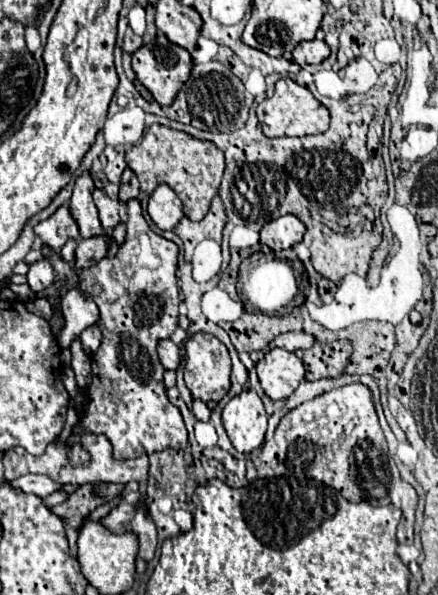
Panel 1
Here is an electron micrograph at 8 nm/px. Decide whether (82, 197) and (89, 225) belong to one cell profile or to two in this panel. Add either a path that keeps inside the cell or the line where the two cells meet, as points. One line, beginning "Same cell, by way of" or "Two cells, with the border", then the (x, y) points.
Same cell, by way of (82, 211)

